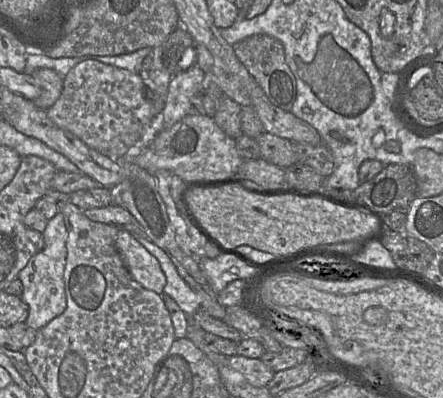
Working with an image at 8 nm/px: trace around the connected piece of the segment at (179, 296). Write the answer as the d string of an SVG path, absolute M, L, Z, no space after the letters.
M140 236L136 239L159 261L166 276L163 293L173 298L186 315L192 316L197 313L201 305L201 297L179 275L167 254L146 236Z

